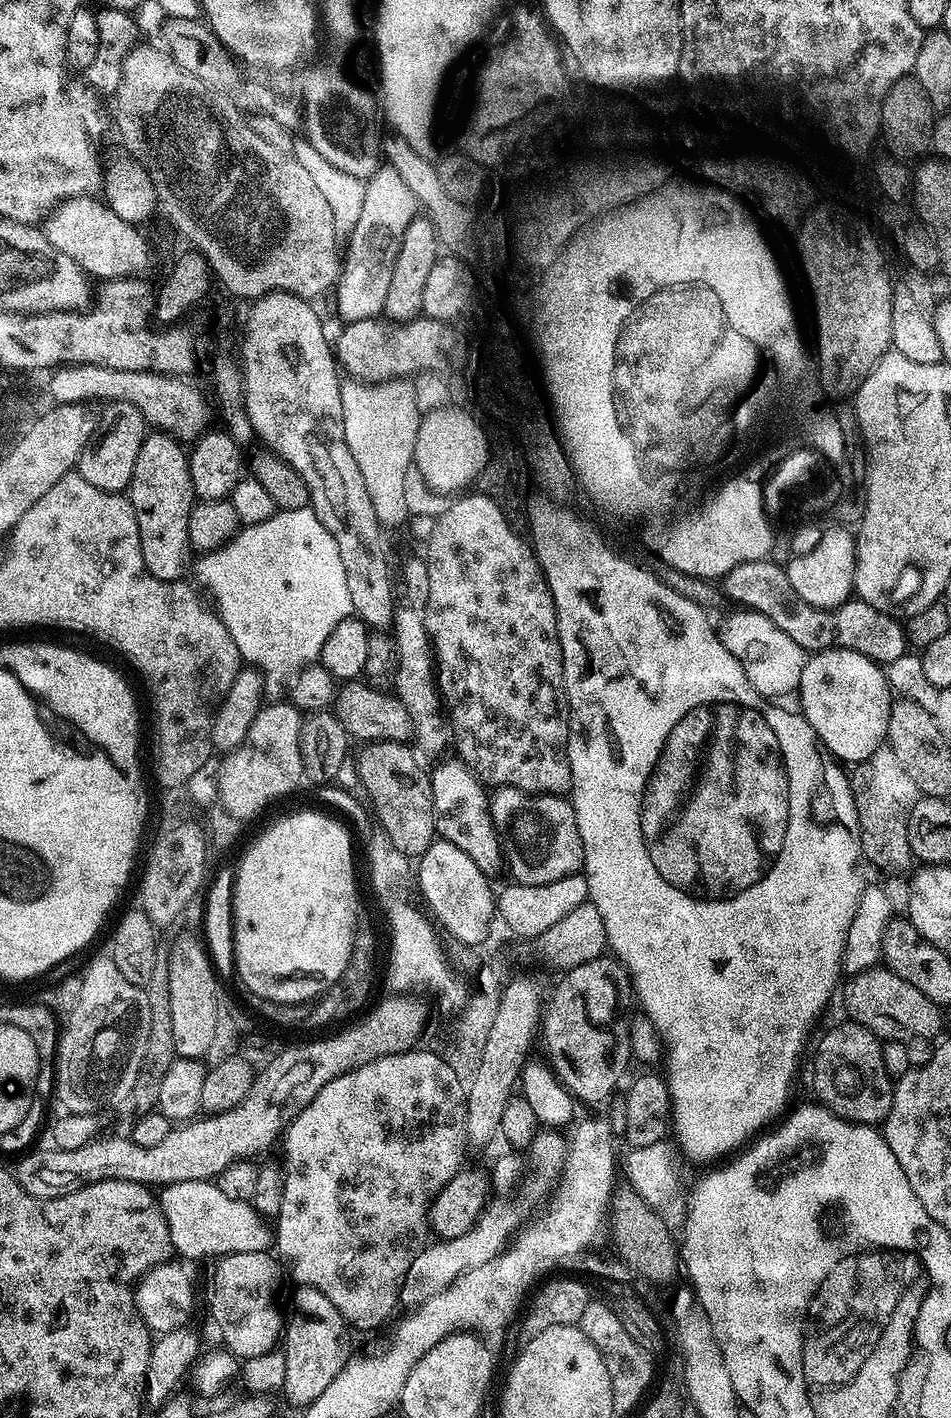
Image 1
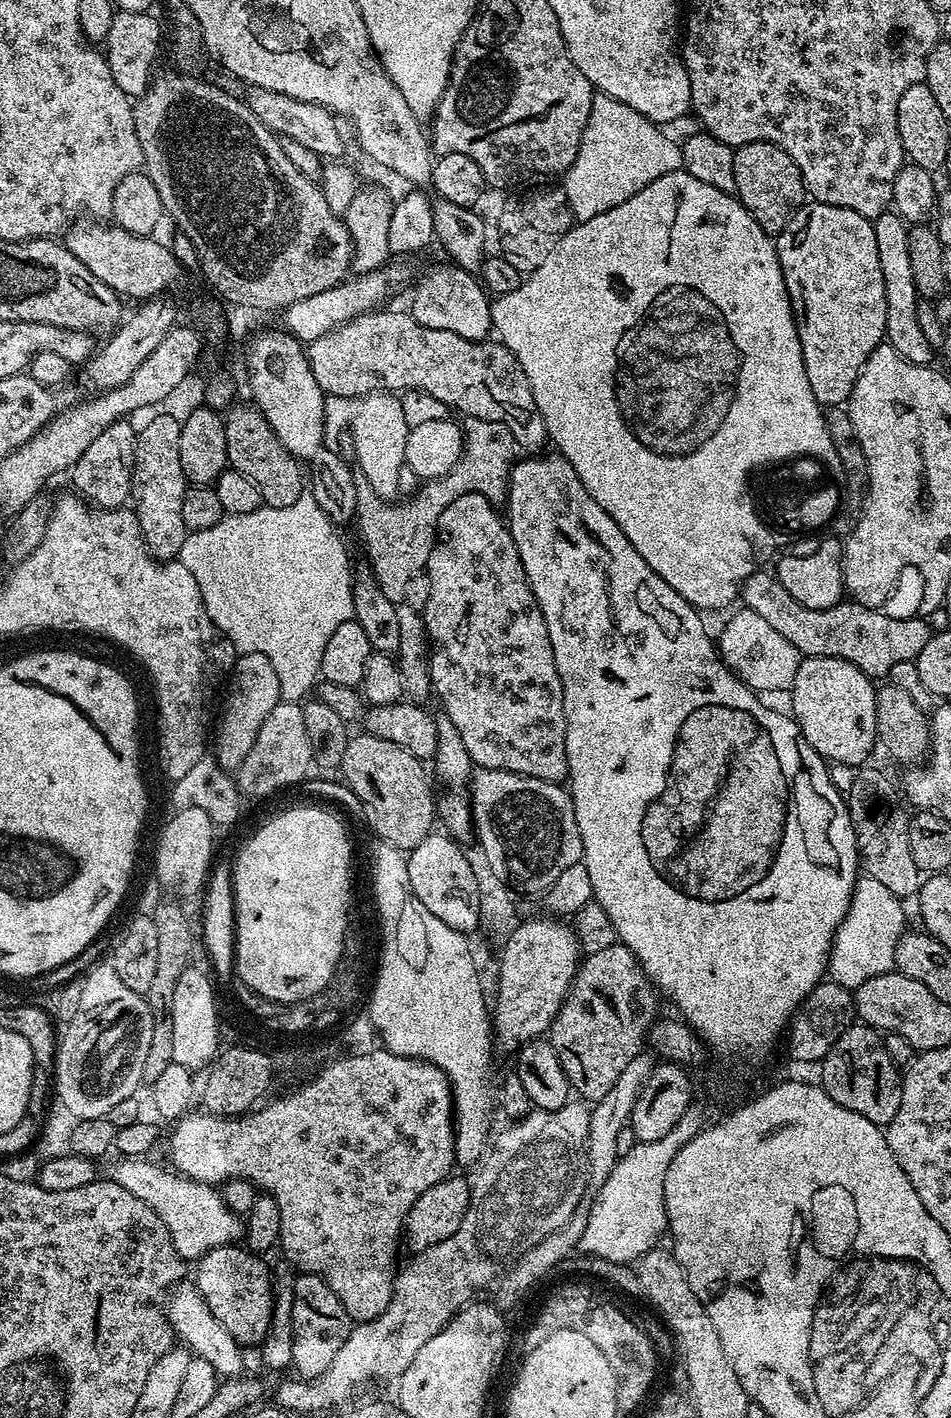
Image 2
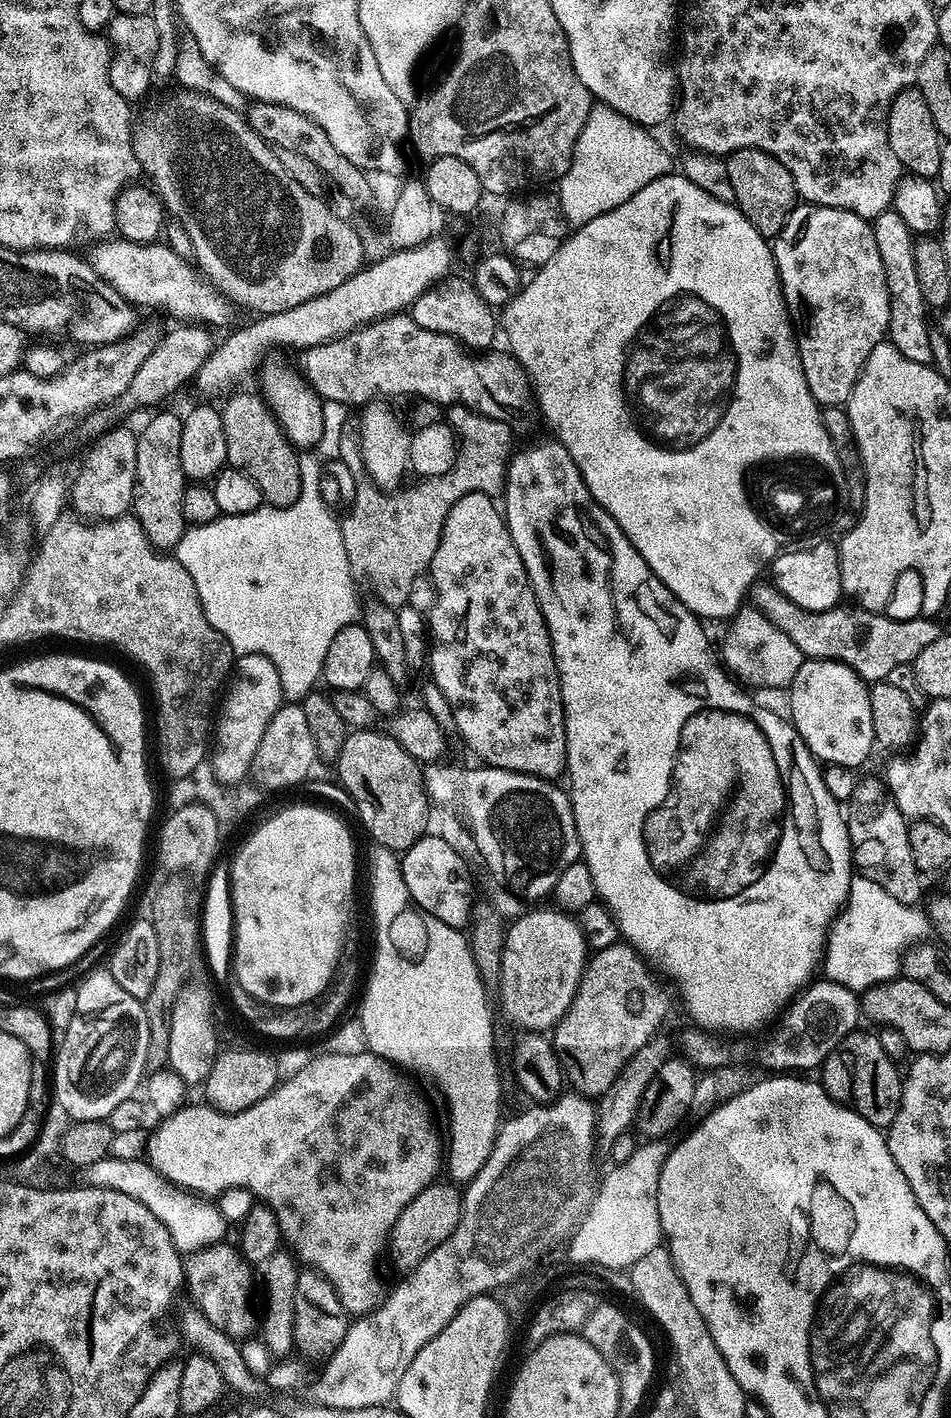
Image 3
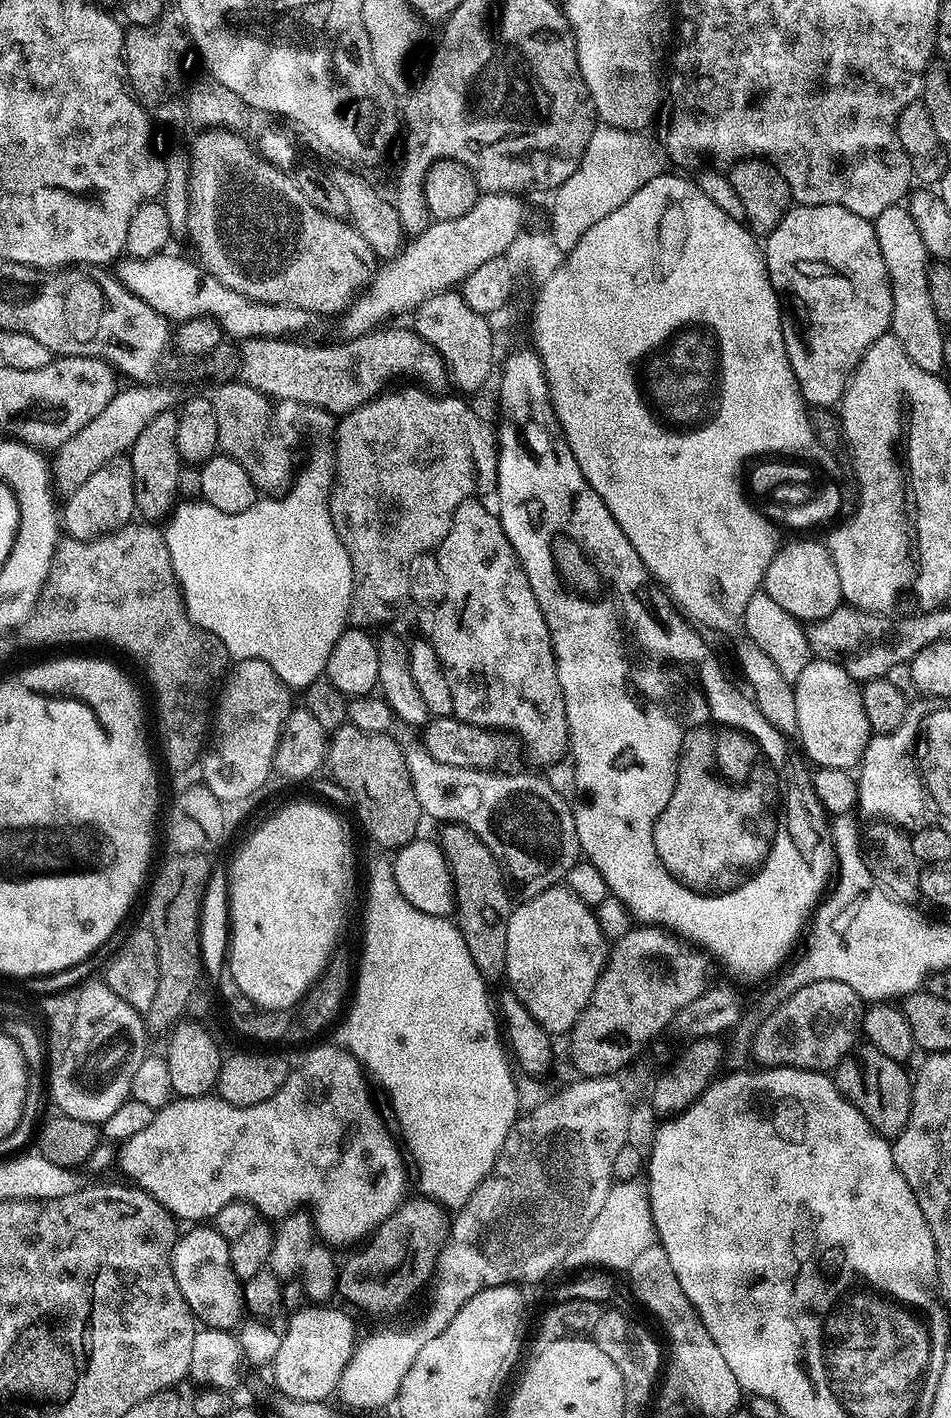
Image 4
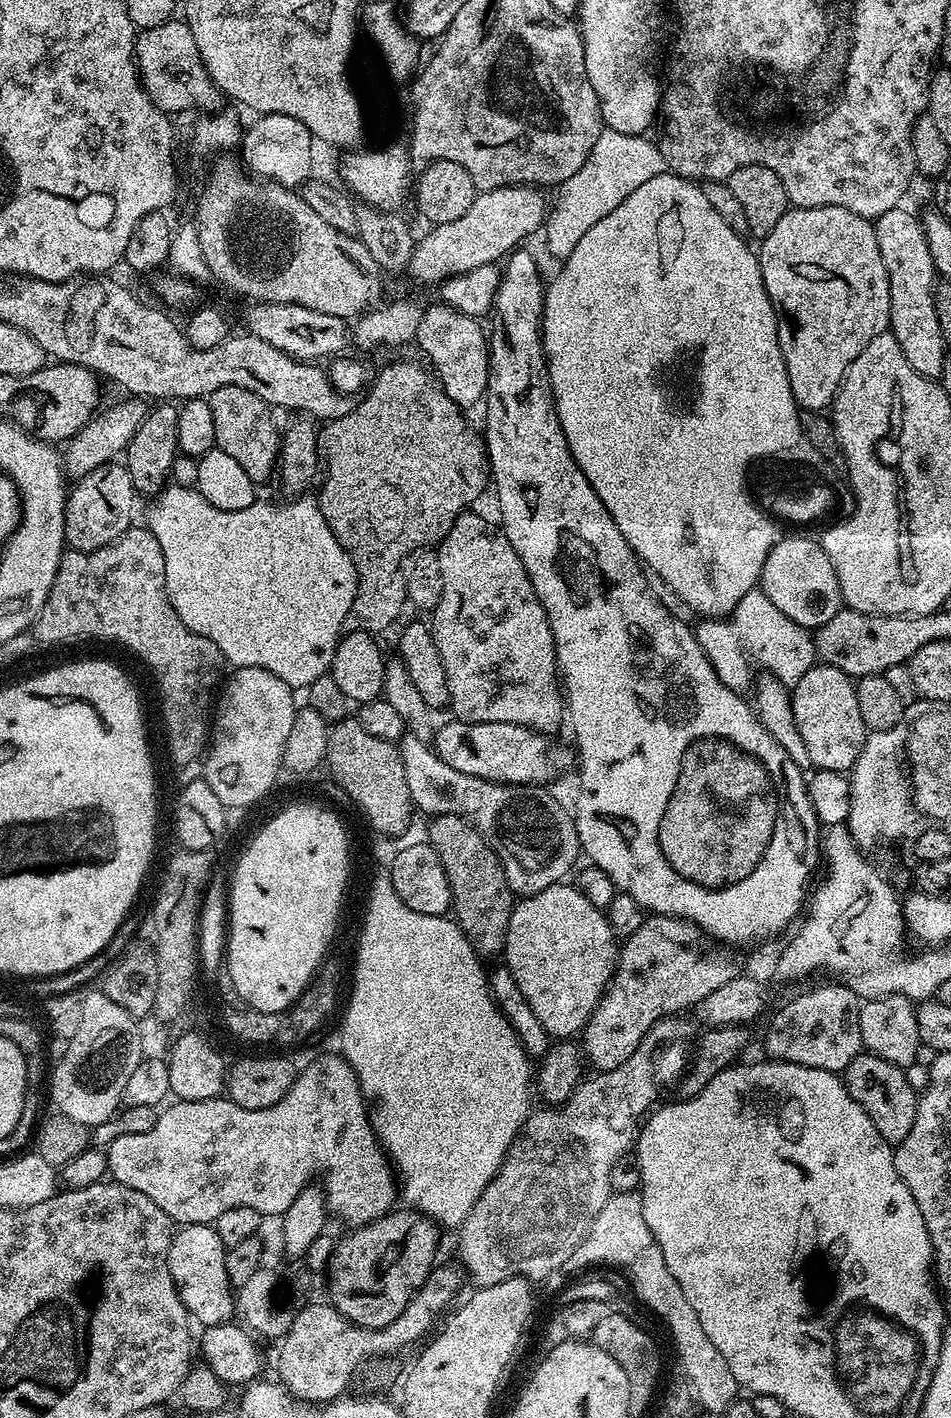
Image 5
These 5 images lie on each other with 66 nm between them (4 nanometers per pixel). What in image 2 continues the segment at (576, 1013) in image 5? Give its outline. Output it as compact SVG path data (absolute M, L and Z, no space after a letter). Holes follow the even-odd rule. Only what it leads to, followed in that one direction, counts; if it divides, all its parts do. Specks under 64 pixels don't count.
M548 918L552 920L524 920L520 922L516 929L513 930L509 936L503 941L504 953L498 956L498 983L496 988L496 1008L494 1004L494 1040L497 1045L500 1044L504 1048L512 1048L511 1050L519 1049L520 1045L528 1043L529 1040L534 1040L543 1037L545 1033L551 1029L553 1022L556 1020L557 1014L560 1012L560 1008L564 1005L564 999L568 996L568 991L572 985L572 979L576 976L576 969L582 959L582 949L580 942L577 940L577 935L571 927L568 928L567 923L561 922L556 918Z

